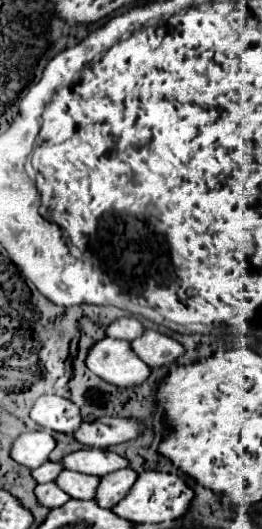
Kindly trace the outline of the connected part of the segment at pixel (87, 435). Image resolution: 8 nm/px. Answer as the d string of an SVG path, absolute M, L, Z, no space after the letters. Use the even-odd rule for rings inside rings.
M101 418L95 422L83 422L71 436L87 448L109 448L119 442L135 438L141 430L137 420L127 418Z

